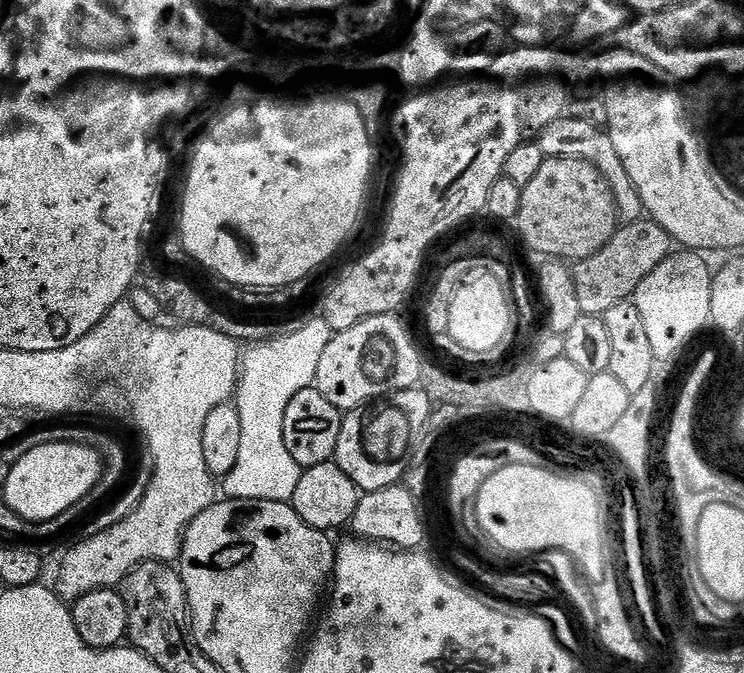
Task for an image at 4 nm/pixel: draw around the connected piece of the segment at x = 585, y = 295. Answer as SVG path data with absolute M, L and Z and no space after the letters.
M645 218L617 227L616 232L594 254L590 254L584 260L575 261L572 268L572 285L578 302L578 310L581 316L604 316L610 306L618 306L618 302L632 300L635 297L638 286L668 256L673 255L674 241L668 237L666 230L658 226L650 218Z

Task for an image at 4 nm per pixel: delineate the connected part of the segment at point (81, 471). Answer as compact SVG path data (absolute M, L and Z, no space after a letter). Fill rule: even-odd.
M50 444L37 446L28 454L22 455L18 462L14 462L5 478L5 488L2 491L2 502L14 514L33 524L42 524L45 520L58 518L58 514L69 510L80 500L93 495L96 484L104 475L105 464L101 453L95 447L85 444Z

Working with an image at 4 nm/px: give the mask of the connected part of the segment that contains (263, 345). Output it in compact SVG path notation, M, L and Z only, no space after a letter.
M315 318L305 323L294 334L286 338L259 341L243 353L240 362L240 382L236 385L234 403L238 410L238 418L242 418L242 447L238 450L238 462L234 462L234 470L223 477L222 492L229 500L283 500L291 501L294 490L298 487L298 478L302 469L294 458L290 458L290 450L286 450L284 441L284 419L286 406L290 406L290 398L302 390L313 387L318 374L318 358L322 358L322 350L332 341L330 326L322 318Z

